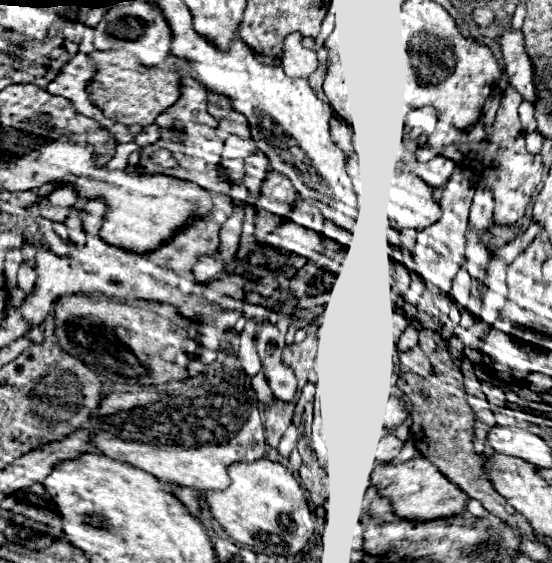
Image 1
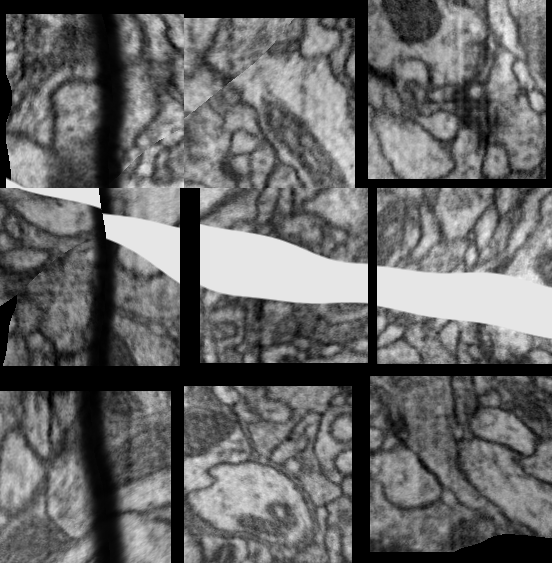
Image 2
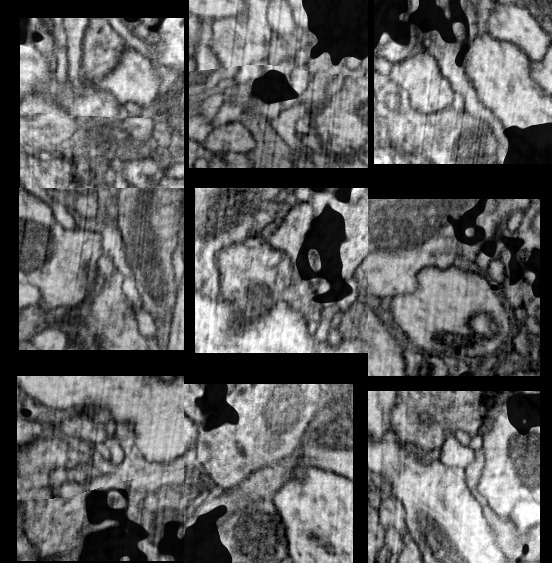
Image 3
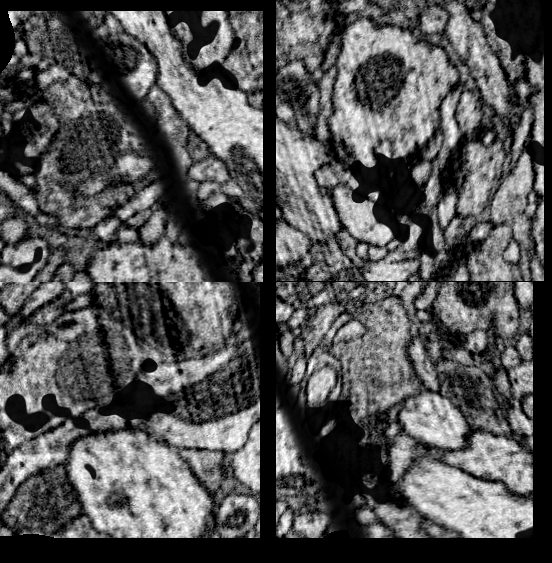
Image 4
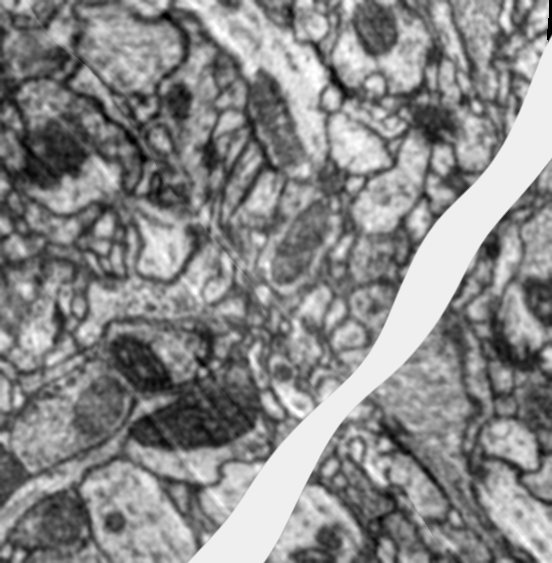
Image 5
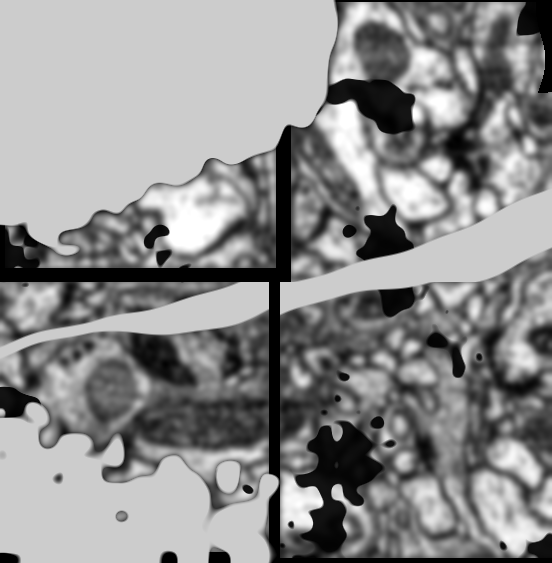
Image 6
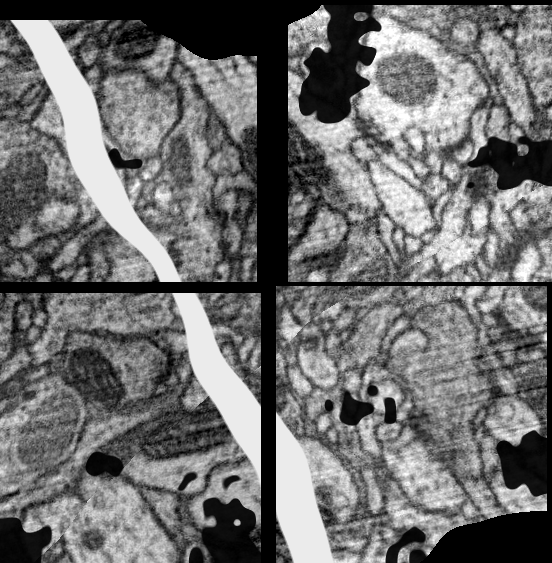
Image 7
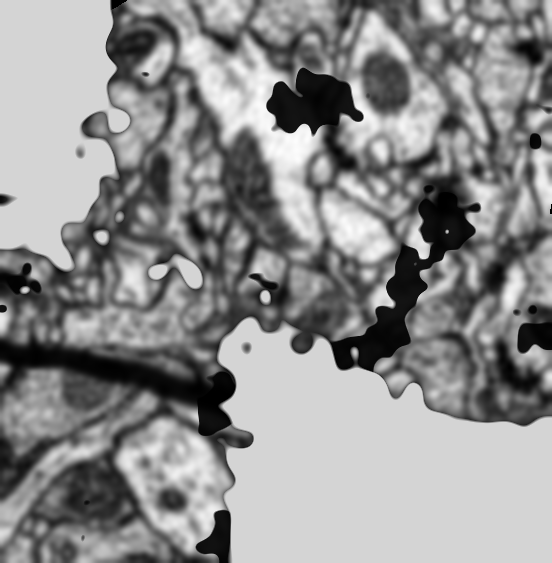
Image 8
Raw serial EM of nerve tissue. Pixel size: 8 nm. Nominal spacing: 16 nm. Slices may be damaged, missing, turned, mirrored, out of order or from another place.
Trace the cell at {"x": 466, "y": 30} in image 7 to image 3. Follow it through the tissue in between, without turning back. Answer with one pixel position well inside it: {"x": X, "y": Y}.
{"x": 88, "y": 206}

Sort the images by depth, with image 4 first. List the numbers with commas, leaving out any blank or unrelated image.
4, 7, 8, 5, 1, 2, 6, 3

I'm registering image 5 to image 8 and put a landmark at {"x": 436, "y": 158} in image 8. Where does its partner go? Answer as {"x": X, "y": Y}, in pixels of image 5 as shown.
{"x": 426, "y": 89}

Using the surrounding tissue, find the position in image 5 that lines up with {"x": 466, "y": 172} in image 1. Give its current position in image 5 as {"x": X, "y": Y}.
{"x": 420, "y": 130}

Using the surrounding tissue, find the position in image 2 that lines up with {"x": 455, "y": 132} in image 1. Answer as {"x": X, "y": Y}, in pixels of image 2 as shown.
{"x": 452, "y": 89}

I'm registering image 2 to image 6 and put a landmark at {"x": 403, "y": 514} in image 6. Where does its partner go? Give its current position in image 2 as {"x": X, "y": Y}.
{"x": 346, "y": 511}

